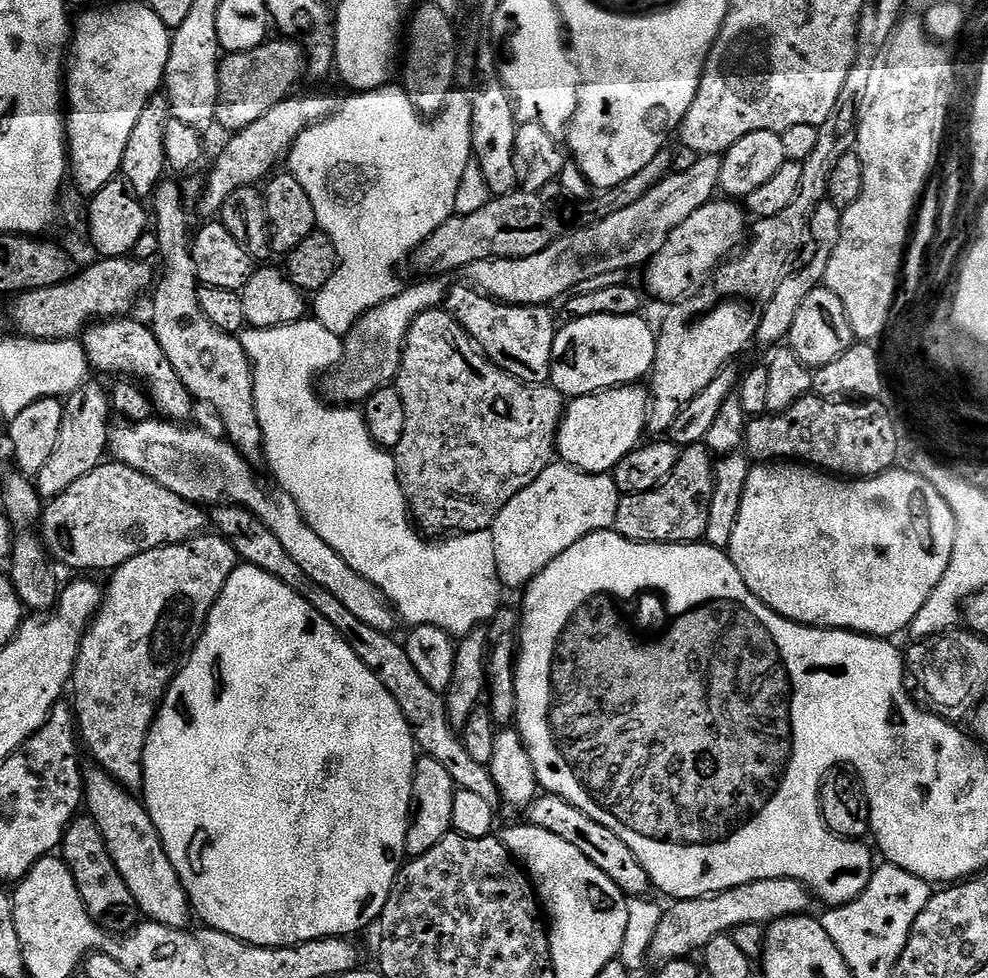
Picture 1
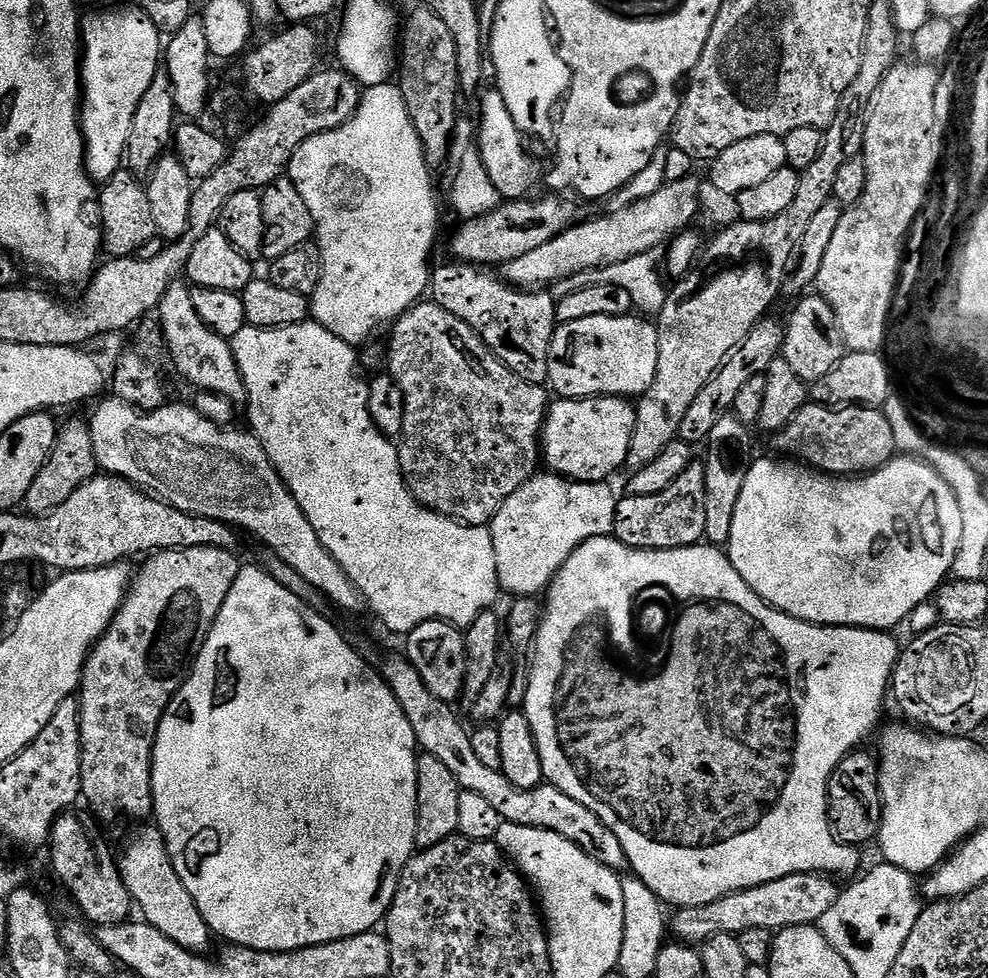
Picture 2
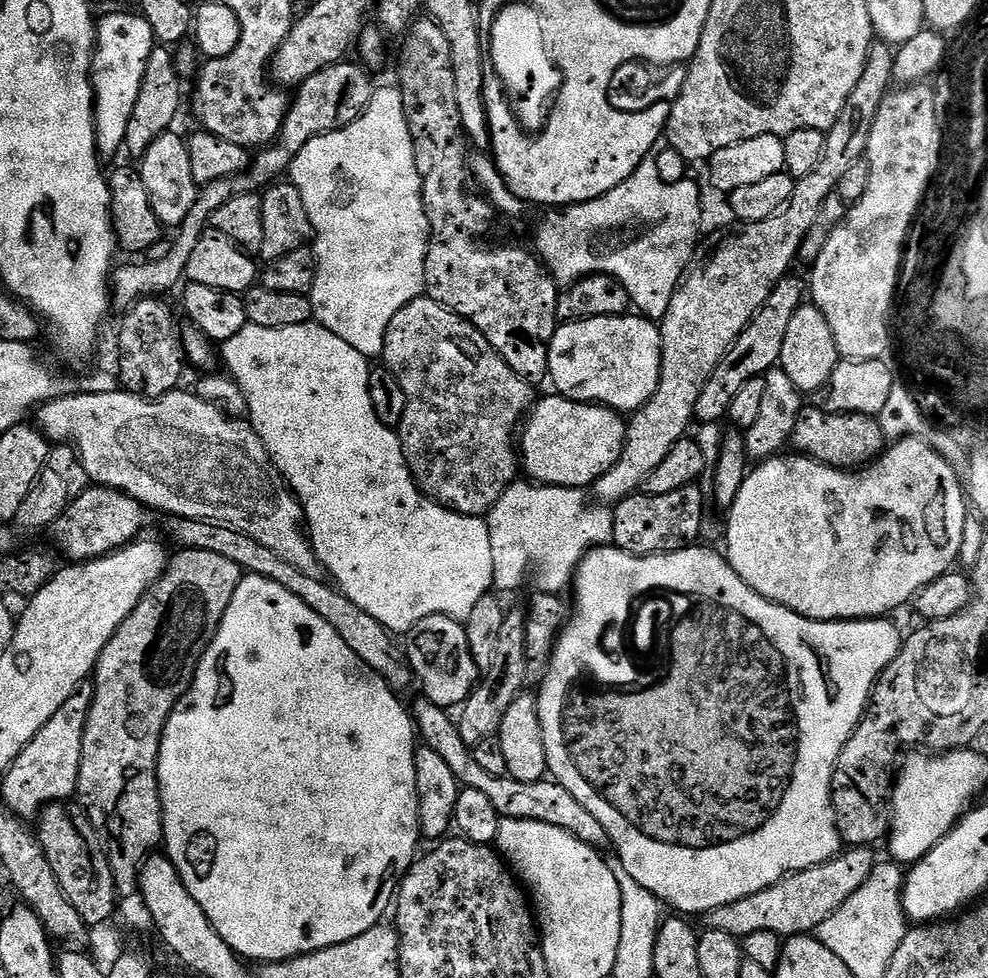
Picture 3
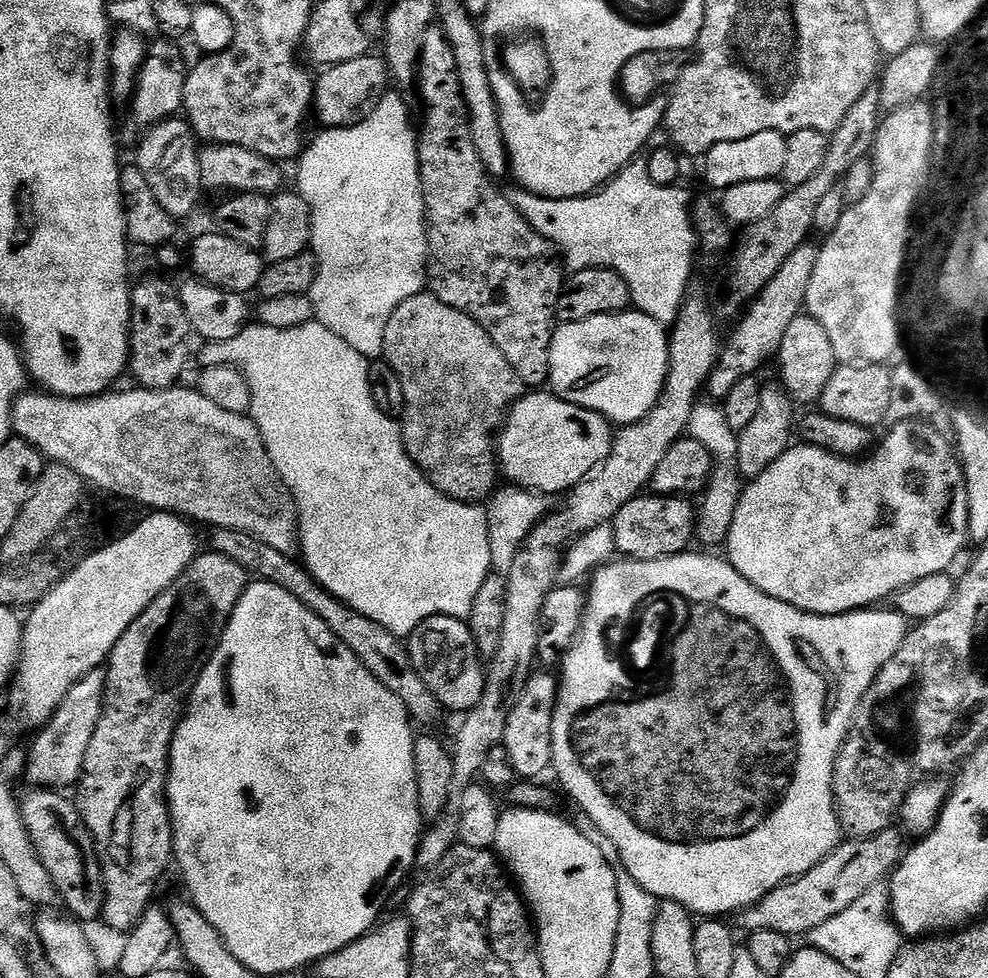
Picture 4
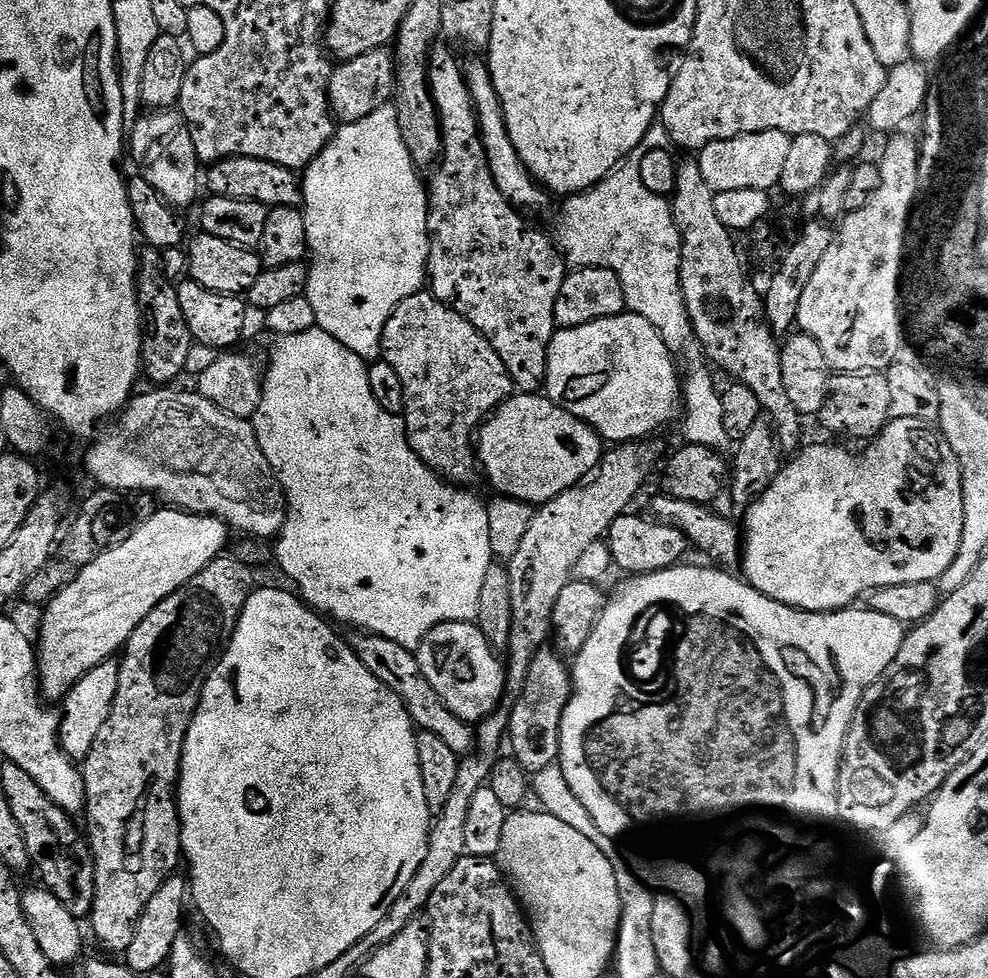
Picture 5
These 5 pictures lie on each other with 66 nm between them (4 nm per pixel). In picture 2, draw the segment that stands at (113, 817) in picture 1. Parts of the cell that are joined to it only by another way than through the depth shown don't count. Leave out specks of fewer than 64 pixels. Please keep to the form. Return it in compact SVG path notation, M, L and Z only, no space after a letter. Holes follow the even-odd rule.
M148 822L140 828L128 840L128 845L124 848L124 853L119 853L118 863L120 873L122 874L122 882L126 886L126 890L132 895L133 905L138 909L142 920L160 930L166 938L170 938L171 942L176 942L178 946L193 950L204 950L211 940L214 940L214 933L208 929L206 922L202 918L202 913L198 910L198 906L194 906L194 898L190 898L190 890L186 890L186 886L182 886L182 878L178 878L178 870L174 870L174 862L168 853L168 847L164 841L164 836L160 833L160 829L155 823Z

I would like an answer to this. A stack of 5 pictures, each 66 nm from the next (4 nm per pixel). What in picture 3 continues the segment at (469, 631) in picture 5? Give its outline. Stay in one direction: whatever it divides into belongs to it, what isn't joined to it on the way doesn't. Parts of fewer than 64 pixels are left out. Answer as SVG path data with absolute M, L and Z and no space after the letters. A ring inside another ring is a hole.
M450 616L422 618L407 633L406 657L417 683L421 684L423 697L432 700L439 708L449 710L463 705L476 687L480 671L470 653L469 638L463 623Z

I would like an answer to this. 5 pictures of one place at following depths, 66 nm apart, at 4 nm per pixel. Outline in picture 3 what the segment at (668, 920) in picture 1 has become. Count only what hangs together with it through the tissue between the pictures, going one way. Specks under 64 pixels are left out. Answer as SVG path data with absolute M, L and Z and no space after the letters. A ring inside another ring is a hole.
M852 846L824 864L783 876L774 886L758 890L758 894L738 898L738 902L730 902L707 913L707 927L737 938L754 934L757 930L774 930L774 934L785 938L815 933L822 922L826 922L826 918L830 918L830 914L834 914L834 910L838 910L842 902L846 902L846 898L870 878L878 863L878 857L872 852L875 851L868 846Z

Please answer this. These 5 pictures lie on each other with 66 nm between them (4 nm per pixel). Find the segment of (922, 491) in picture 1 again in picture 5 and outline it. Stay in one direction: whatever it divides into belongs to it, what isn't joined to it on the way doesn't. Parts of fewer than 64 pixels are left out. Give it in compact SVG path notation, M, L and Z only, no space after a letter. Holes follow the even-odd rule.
M922 417L891 419L880 431L880 435L869 444L872 445L860 453L851 452L848 448L839 448L836 444L812 444L808 449L805 447L781 467L774 482L770 482L765 492L753 504L747 505L745 512L748 513L744 516L744 524L742 520L742 576L753 588L778 602L789 604L791 608L799 608L802 612L838 612L855 605L859 596L860 599L867 597L875 588L902 586L902 582L939 581L940 575L954 563L958 546L962 542L964 521L962 470L943 432L933 421L924 420Z

